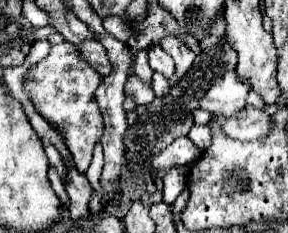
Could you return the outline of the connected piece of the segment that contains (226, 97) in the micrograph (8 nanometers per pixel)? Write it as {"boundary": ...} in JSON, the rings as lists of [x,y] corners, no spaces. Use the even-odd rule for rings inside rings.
{"boundary":[[[230,72],[222,76],[200,100],[200,108],[210,112],[210,114],[220,114],[220,116],[234,116],[238,110],[246,106],[246,96],[250,92],[250,86],[238,82],[236,72]]]}

